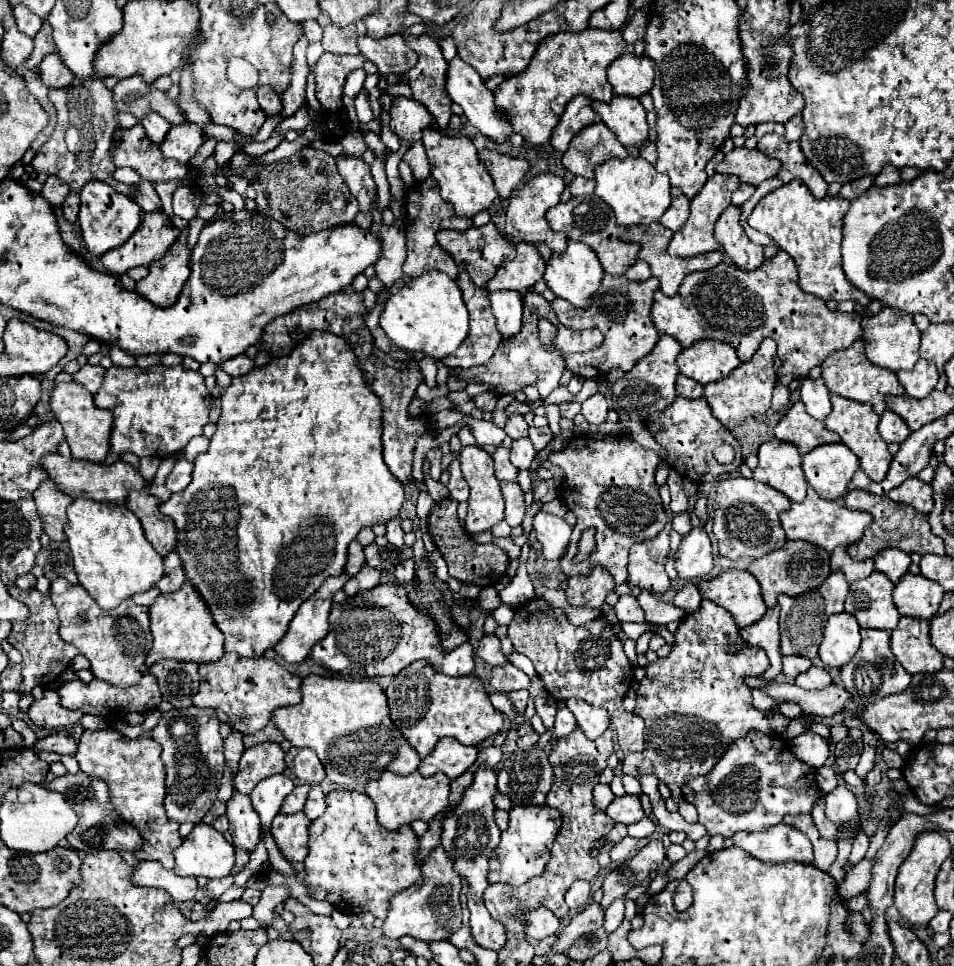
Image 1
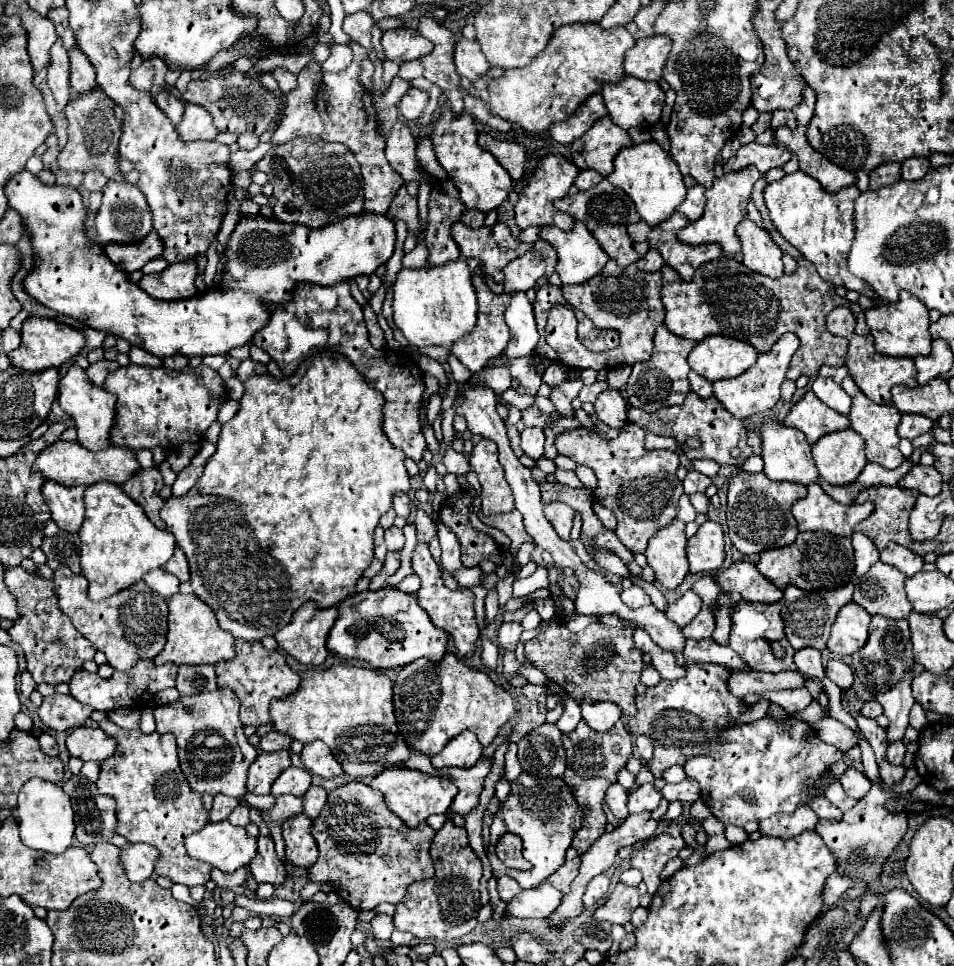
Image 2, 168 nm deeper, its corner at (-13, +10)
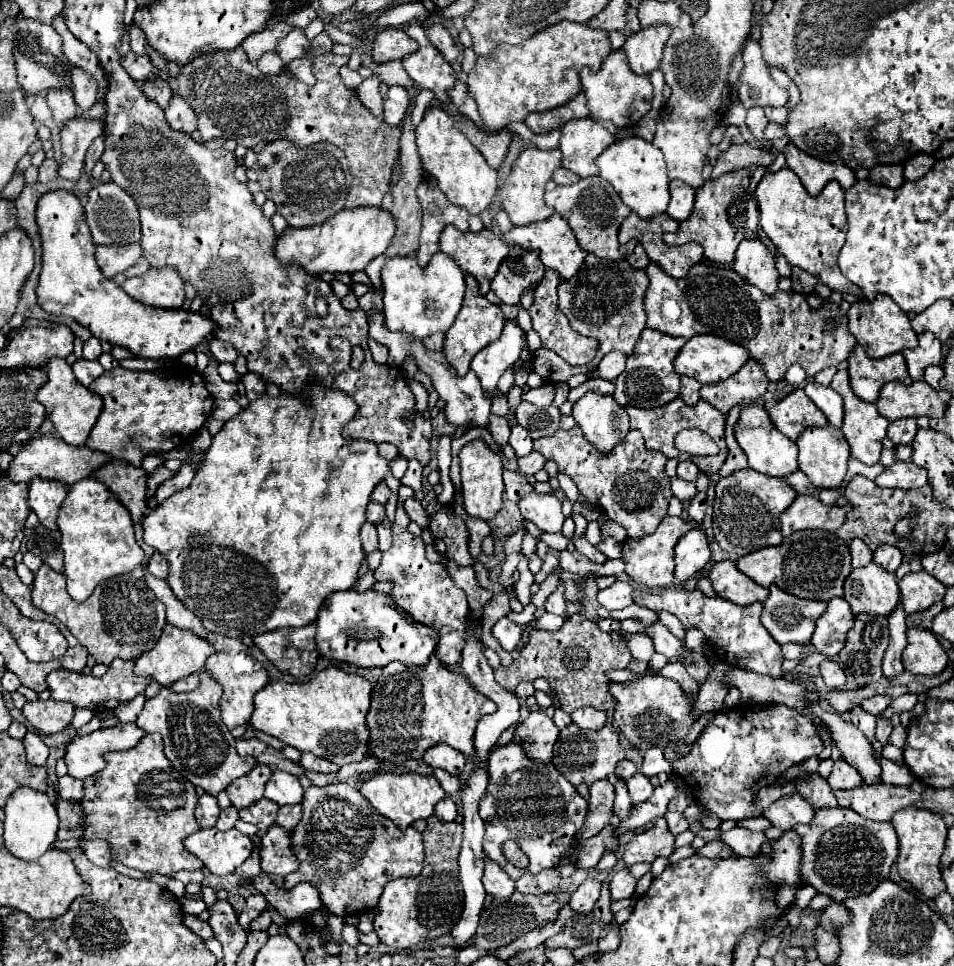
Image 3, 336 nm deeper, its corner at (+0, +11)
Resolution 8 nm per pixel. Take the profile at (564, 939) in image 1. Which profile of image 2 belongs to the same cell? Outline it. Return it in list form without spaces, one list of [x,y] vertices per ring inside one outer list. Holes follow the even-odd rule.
[[[618,883],[614,891],[608,895],[608,899],[604,901],[604,905],[600,905],[592,915],[594,919],[600,919],[600,921],[624,925],[630,921],[630,915],[638,905],[640,905],[640,897],[636,887]]]

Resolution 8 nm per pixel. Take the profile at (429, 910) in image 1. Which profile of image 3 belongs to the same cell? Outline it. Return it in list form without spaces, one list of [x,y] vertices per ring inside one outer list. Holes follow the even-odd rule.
[[[435,816],[427,818],[427,828],[423,832],[425,846],[425,866],[423,872],[415,878],[397,878],[391,880],[375,908],[375,932],[385,946],[395,950],[413,948],[419,942],[435,940],[443,934],[449,934],[459,914],[463,912],[463,890],[459,888],[459,846],[463,838],[463,826],[457,822],[443,822]]]

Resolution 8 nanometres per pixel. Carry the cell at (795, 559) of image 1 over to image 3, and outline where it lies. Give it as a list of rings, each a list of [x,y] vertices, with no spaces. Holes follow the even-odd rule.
[[[811,532],[799,540],[785,540],[779,546],[751,552],[737,560],[737,568],[759,586],[769,588],[771,584],[777,584],[793,596],[821,602],[827,602],[833,596],[843,596],[843,582],[853,570],[849,546],[829,532]]]

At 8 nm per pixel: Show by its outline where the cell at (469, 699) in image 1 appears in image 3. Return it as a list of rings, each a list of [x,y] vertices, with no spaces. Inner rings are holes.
[[[431,656],[425,666],[391,662],[381,670],[371,692],[371,708],[367,712],[369,756],[401,764],[405,760],[421,758],[427,748],[439,742],[471,756],[477,722],[495,710],[497,706],[491,700],[473,690],[465,676],[441,666],[437,656]]]

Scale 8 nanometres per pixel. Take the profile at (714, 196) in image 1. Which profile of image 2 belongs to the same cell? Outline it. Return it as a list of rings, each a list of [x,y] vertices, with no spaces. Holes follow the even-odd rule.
[[[744,167],[736,173],[726,173],[718,179],[714,179],[712,187],[706,189],[706,209],[700,219],[688,223],[686,227],[680,229],[678,239],[688,245],[702,245],[702,243],[720,243],[724,253],[738,253],[740,251],[740,241],[734,233],[736,225],[744,219],[746,215],[746,205],[752,193],[754,183],[760,179],[760,171],[756,167]]]

